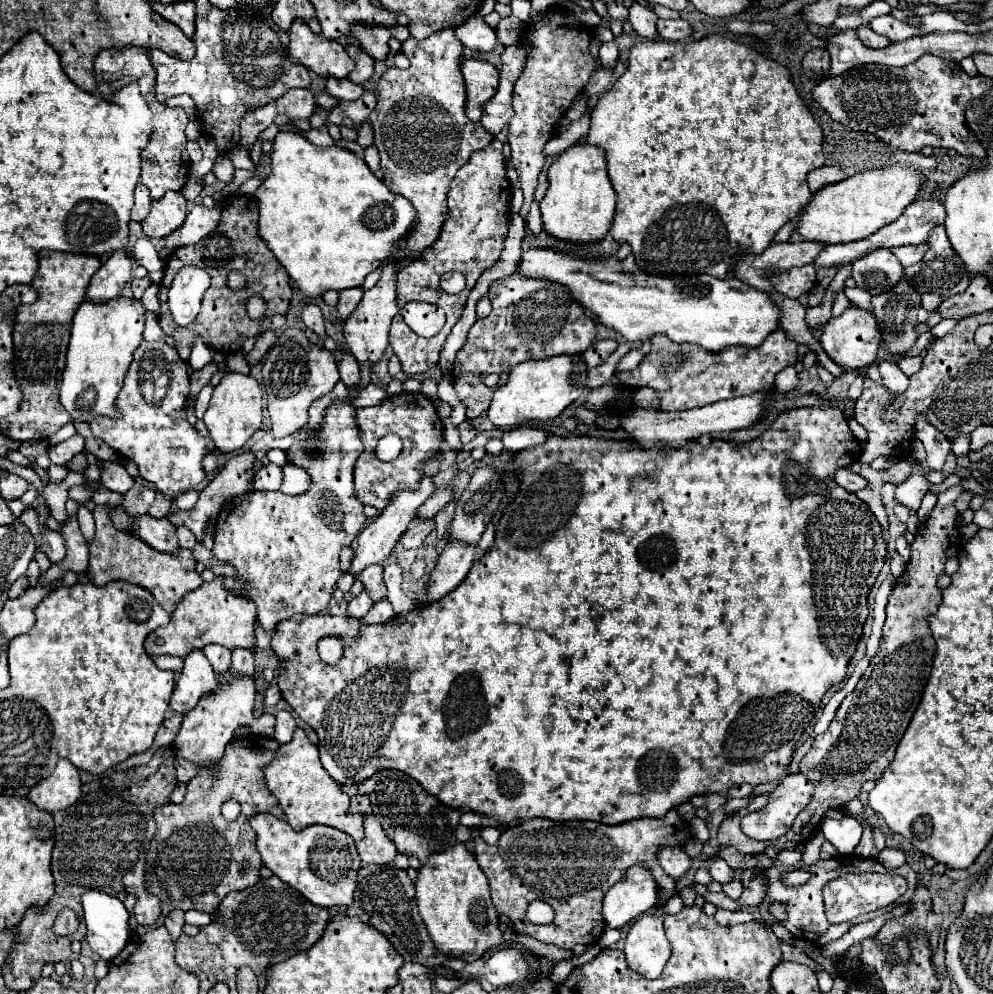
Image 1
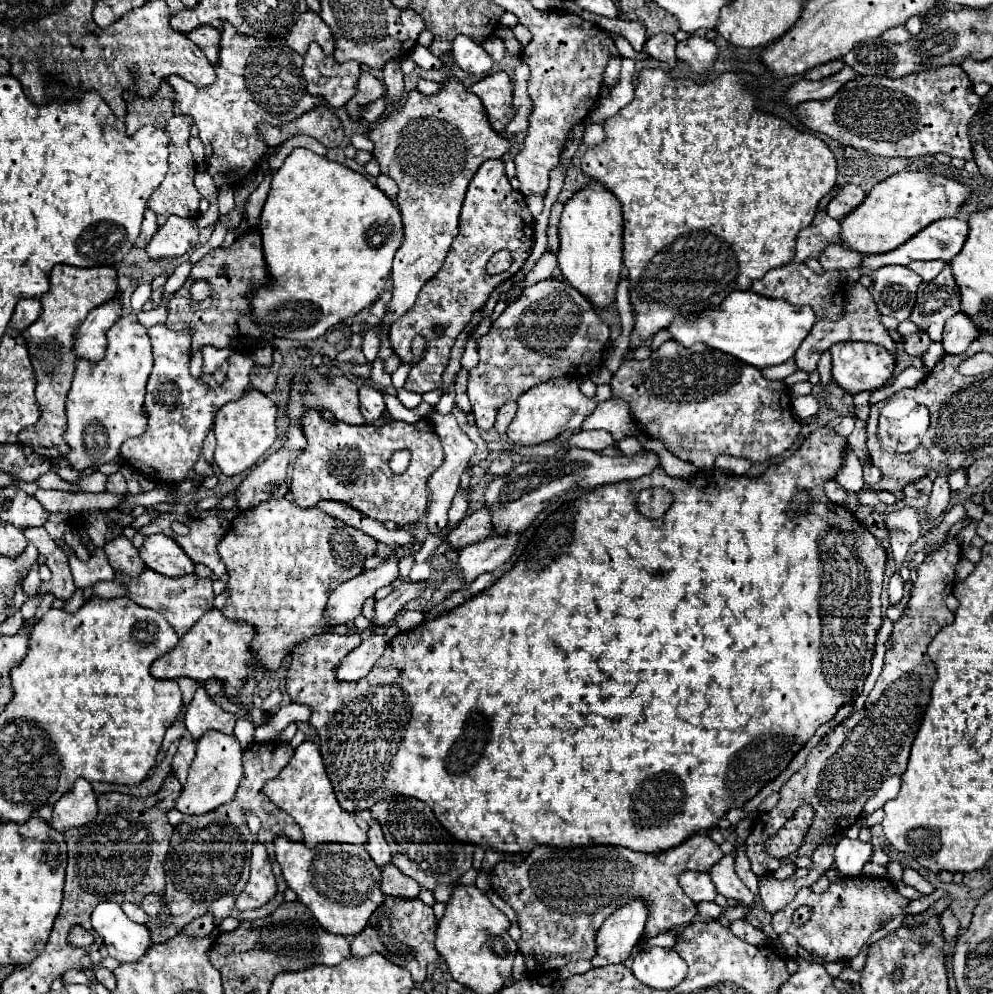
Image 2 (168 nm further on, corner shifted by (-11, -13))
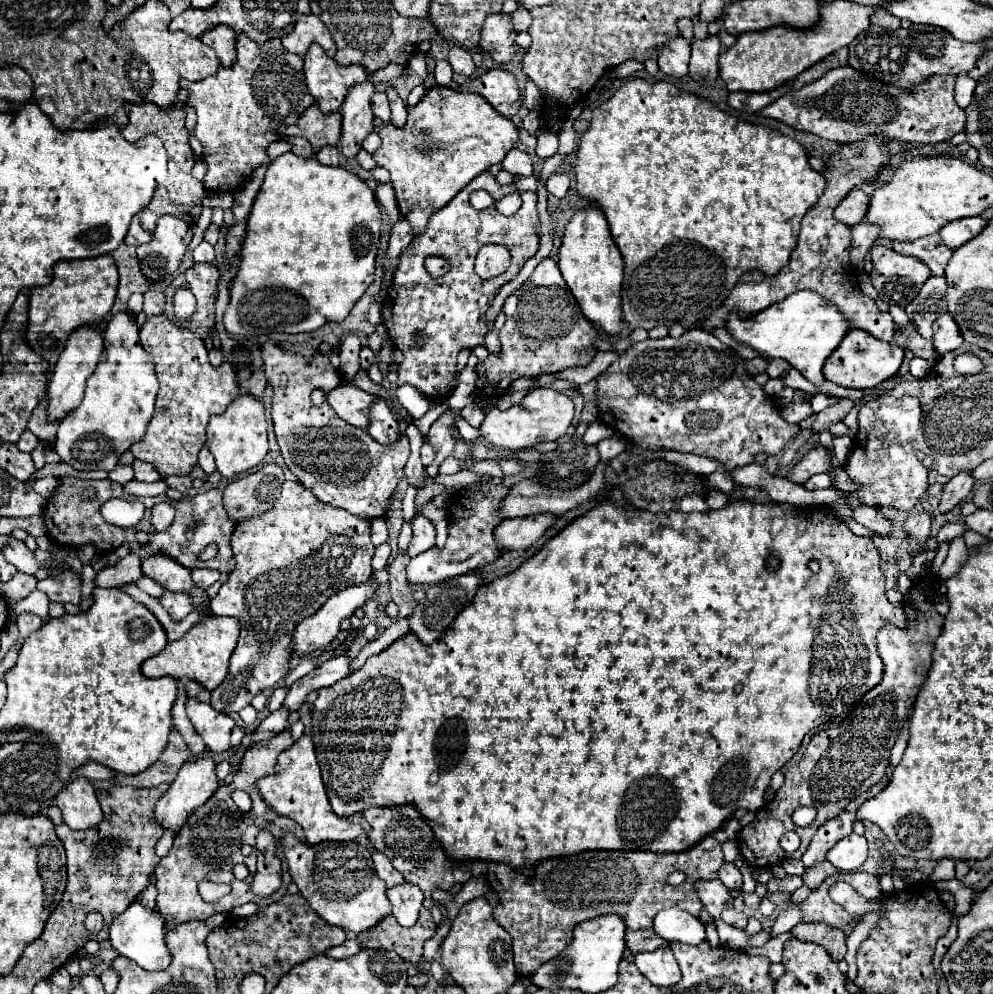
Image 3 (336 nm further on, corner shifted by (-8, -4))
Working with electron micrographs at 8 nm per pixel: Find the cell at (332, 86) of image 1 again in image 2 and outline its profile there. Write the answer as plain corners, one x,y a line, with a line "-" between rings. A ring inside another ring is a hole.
380,98
380,100
374,100
374,102
370,102
370,104
366,104
366,106
362,108
360,116
362,116
364,120
368,120
368,122
374,122
374,120
378,120
378,118
382,116
382,112
384,112
384,106
386,106
384,98

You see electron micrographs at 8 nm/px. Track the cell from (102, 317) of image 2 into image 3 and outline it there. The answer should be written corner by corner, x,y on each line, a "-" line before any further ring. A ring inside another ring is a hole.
101,323
99,329
91,329
91,327
81,327
75,333
71,333
57,365
53,371
53,379
49,377
49,389
47,389
47,417
49,421
63,421
71,411
75,411
79,407
79,403
83,401
83,391
85,391
85,381
87,377
95,371
99,355
103,353
103,337
101,337
101,329
105,323

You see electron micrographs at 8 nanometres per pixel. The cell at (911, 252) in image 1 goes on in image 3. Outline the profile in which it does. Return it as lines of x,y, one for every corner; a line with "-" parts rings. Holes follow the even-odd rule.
937,233
921,237
919,241
893,241
891,249
901,255
913,255
921,259
933,271
933,275
943,275
945,265
953,255
953,249
943,245

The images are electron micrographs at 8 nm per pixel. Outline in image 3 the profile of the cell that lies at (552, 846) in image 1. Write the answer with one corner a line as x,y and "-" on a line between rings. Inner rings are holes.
705,837
687,851
667,855
651,851
585,851
571,857
547,859
535,867
535,879
527,879
505,863
489,863
487,881
499,895
499,905
493,907
493,919
513,939
515,969
521,977
531,977
539,965
557,957
571,943
577,923
599,915
615,913
625,919
625,943
633,955
655,951
669,947
669,941
653,933
655,913
667,907
679,907
699,917
703,903
695,893
695,883
699,879
715,879
723,863
721,845
713,837
-
675,871
687,875
679,887
667,883
667,877

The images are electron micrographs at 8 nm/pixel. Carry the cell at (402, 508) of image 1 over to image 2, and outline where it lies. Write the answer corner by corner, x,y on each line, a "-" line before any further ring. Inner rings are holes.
390,554
382,560
382,564
374,570
364,570
358,578
350,582
342,582
336,586
328,598
326,616
330,618
330,626
348,624
362,612
362,604
366,598
374,596
374,592
382,586
392,584
398,578
398,556

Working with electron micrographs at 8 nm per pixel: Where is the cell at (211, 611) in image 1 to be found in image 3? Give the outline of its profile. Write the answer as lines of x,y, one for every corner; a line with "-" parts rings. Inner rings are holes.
209,615
203,621
199,621
195,627
191,627
191,631
187,635
183,635
179,641
169,643
159,655
147,659
141,665
141,673
151,679
157,679
163,675
171,675
173,679
187,677
187,679
201,683
207,691
213,691
227,677
229,657
237,645
237,639
239,639
239,621
237,619

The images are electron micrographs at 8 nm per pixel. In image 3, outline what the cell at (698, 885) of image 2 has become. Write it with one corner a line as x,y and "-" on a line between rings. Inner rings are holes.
713,879
713,881
699,881
695,885
695,891
697,891
699,899
703,901
705,909
709,911
709,915
719,919
721,911
727,907
727,903
731,899
729,889
719,879

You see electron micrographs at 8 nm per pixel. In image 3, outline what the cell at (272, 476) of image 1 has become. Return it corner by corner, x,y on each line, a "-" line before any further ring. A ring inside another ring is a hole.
265,343
261,347
263,361
265,361
265,377
269,387
273,389
271,395
271,417
275,425
275,437
281,449
281,455
285,459
285,465
289,471
321,501
333,507
341,507
353,515
359,515
363,519
381,517
381,513
387,513
389,499
395,493
401,477
403,467
409,459
409,441
403,435
395,445
383,447
379,445
367,431
357,429
349,423
345,423
325,401
321,407
313,405
311,393
314,389
321,389
327,395
330,390
343,383
341,373
329,363
327,355
317,353
313,359
305,359
299,353
289,353
277,347
275,343

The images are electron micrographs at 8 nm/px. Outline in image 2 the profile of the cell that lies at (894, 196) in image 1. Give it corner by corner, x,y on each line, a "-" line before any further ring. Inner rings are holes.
898,172
882,182
878,182
870,194
866,194
864,202
858,204
854,208
854,212
846,214
840,220
840,244
856,250
860,254
882,254
882,252
890,252
894,248
898,248
900,244
904,244
908,238
912,238
916,232
920,232
922,228
926,228
930,222
940,220
940,218
952,218
956,216
958,208
970,198
970,190
960,184
958,180
952,178
944,178
938,174
924,174
924,172

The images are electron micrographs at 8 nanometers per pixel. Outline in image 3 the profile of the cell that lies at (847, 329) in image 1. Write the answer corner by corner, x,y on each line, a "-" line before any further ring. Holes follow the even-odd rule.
853,329
845,335
839,349
835,349
835,353
827,359
823,373
825,373
827,381
833,381
847,389
873,389
879,383
883,383
885,379
891,379
899,371
903,355
905,355
903,347
893,345
893,343
883,343
883,341
871,337
863,329

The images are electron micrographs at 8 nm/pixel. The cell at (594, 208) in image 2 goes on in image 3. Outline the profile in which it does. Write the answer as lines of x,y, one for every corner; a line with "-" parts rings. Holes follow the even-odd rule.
587,205
583,211
577,211
573,215
573,219
569,221
561,247
559,247
559,269
563,273
563,279
567,283
567,287
571,289
573,297
577,299
581,313
585,313
585,317
601,327
607,335
619,335
621,333
621,323
623,323
623,311
621,311
621,283
623,283
623,257
609,233
609,225
605,221
605,215
601,213
601,209
597,205

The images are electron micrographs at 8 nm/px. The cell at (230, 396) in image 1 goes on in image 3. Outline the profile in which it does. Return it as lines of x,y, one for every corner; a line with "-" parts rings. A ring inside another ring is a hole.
247,393
239,395
225,409
225,413
211,417
207,425
207,447
215,457
217,471
227,479
247,473
253,467
259,467
263,457
267,455
267,421
263,403

